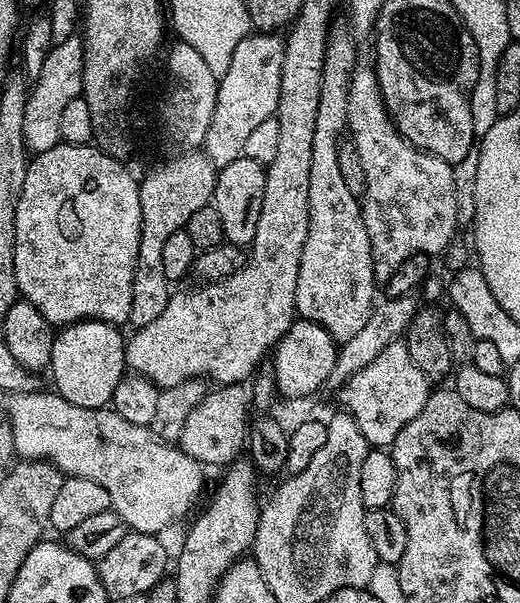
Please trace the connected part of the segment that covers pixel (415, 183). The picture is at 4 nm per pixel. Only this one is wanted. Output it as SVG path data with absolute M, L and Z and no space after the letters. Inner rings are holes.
M358 65L353 68L353 76L349 82L347 121L348 134L353 134L351 145L359 153L359 161L363 164L365 193L361 212L363 221L367 225L367 237L371 241L373 278L378 284L384 285L389 282L391 273L395 273L395 269L399 269L399 265L407 261L407 257L412 255L436 257L448 249L453 234L456 233L457 227L459 228L453 164L435 157L429 151L420 151L397 130L393 118L385 108L377 72L372 66Z

